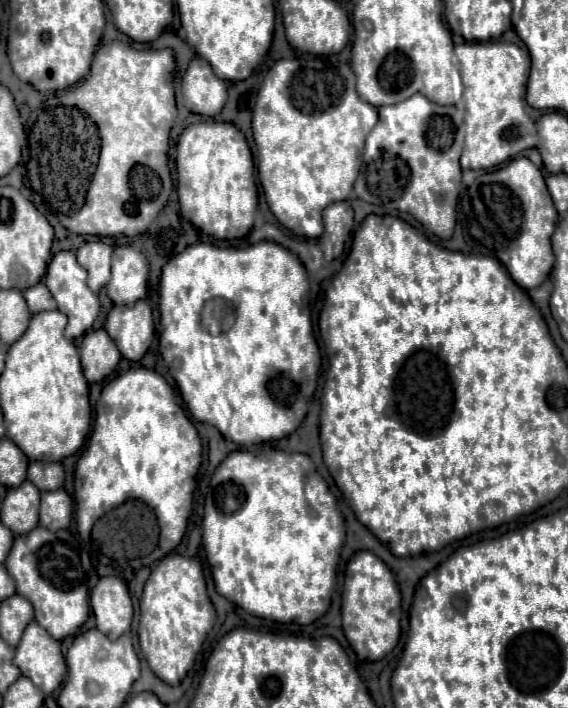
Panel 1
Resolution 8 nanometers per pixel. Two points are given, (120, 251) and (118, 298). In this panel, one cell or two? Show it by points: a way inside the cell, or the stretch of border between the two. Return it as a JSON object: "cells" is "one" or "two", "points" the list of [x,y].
{"cells":"one","points":[[118,276]]}

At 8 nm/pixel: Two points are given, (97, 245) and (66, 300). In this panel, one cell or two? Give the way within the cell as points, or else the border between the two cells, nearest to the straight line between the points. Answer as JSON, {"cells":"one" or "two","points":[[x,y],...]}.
{"cells":"two","points":[[75,252],[77,262],[79,262],[79,264],[87,271],[87,284],[89,285],[89,288],[91,288],[93,292],[96,292],[98,294]]}

